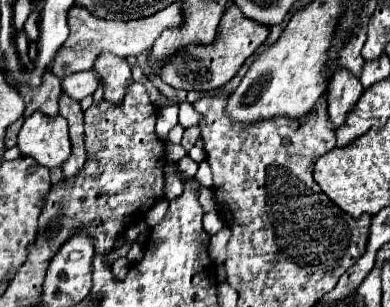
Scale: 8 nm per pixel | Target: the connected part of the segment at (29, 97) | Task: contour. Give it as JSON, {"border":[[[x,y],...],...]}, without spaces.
{"border":[[[45,72],[43,82],[41,82],[39,88],[19,86],[17,90],[19,90],[21,98],[25,100],[25,114],[23,116],[31,116],[37,110],[45,112],[45,116],[57,116],[59,114],[61,80],[55,74]]]}

